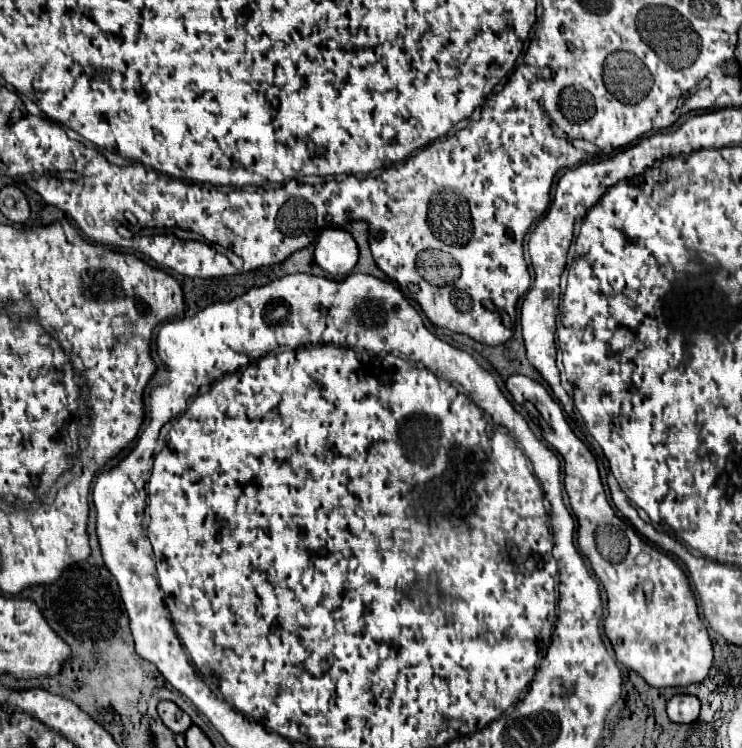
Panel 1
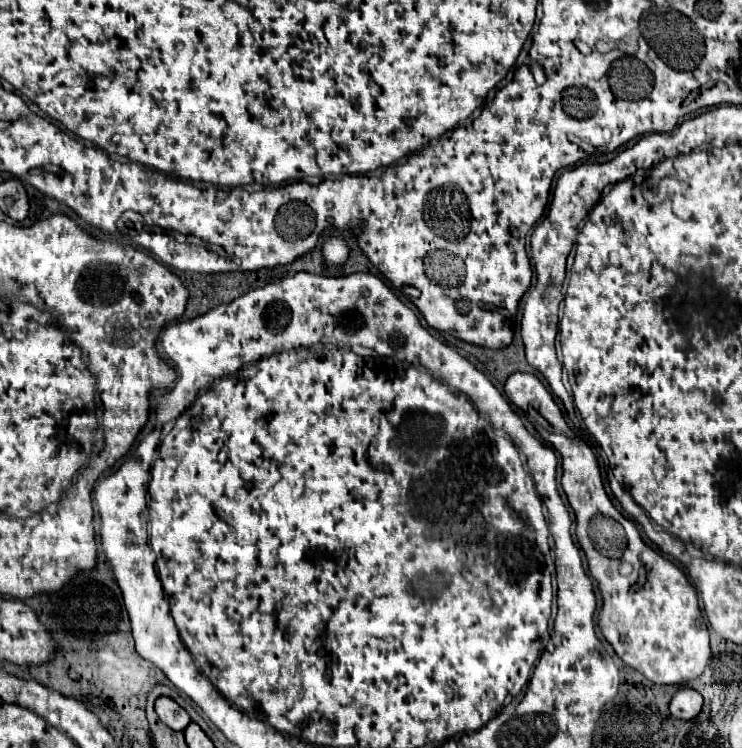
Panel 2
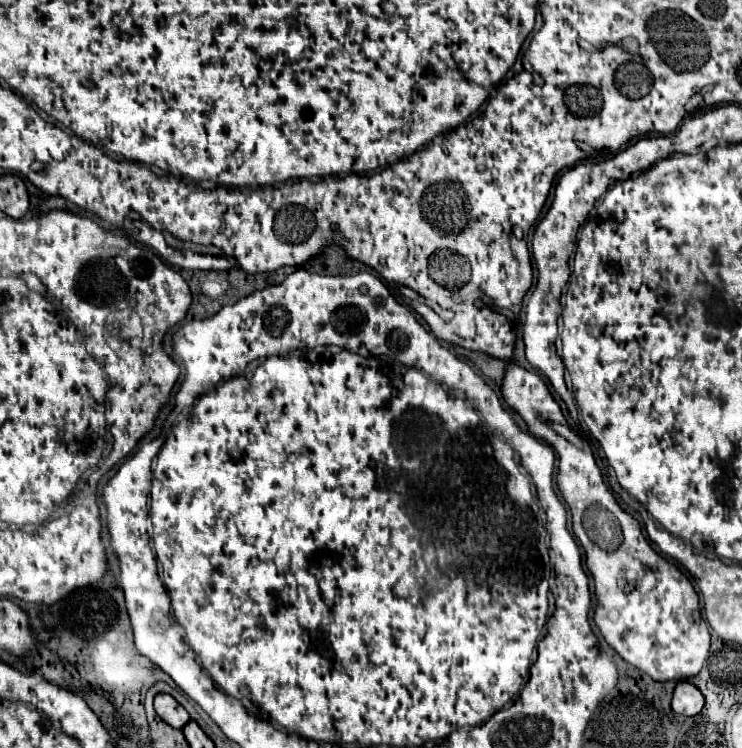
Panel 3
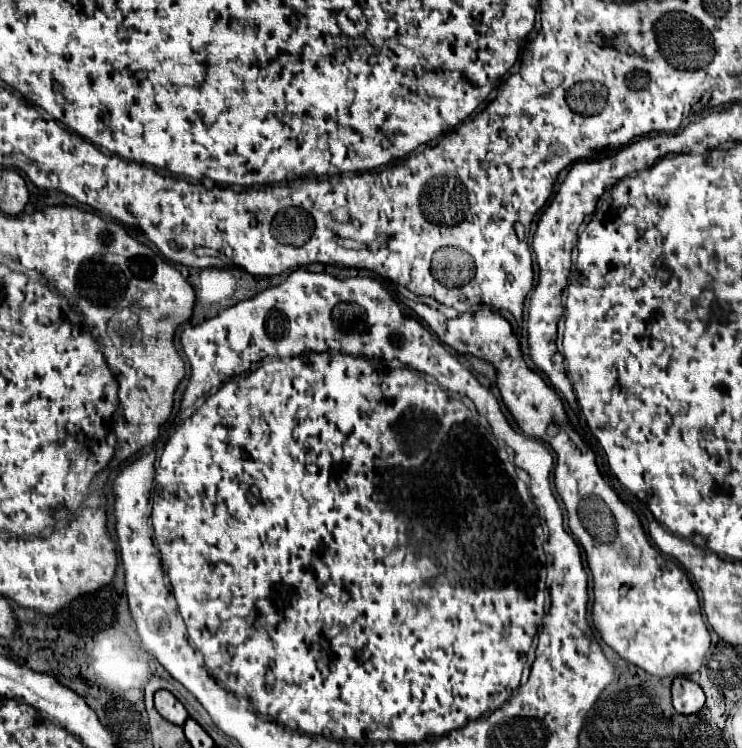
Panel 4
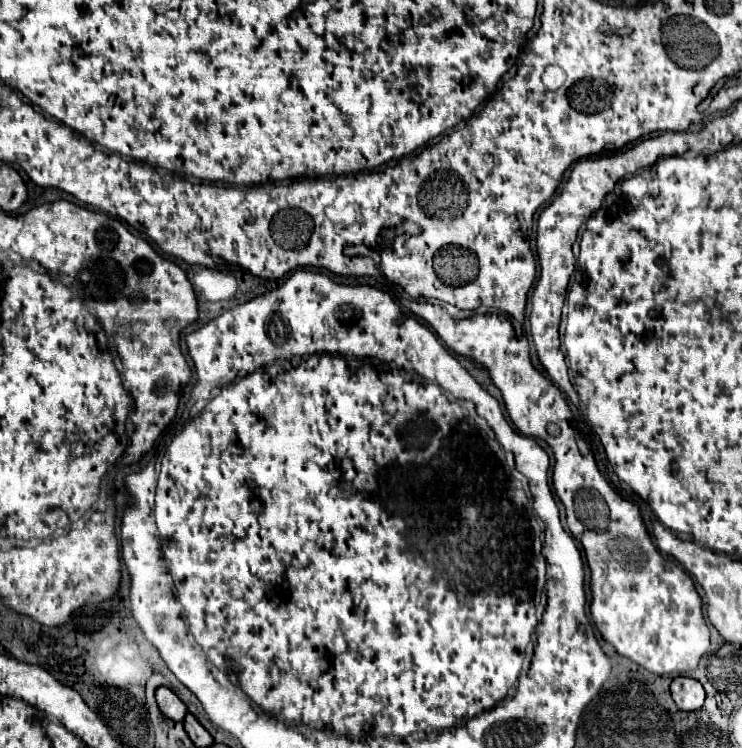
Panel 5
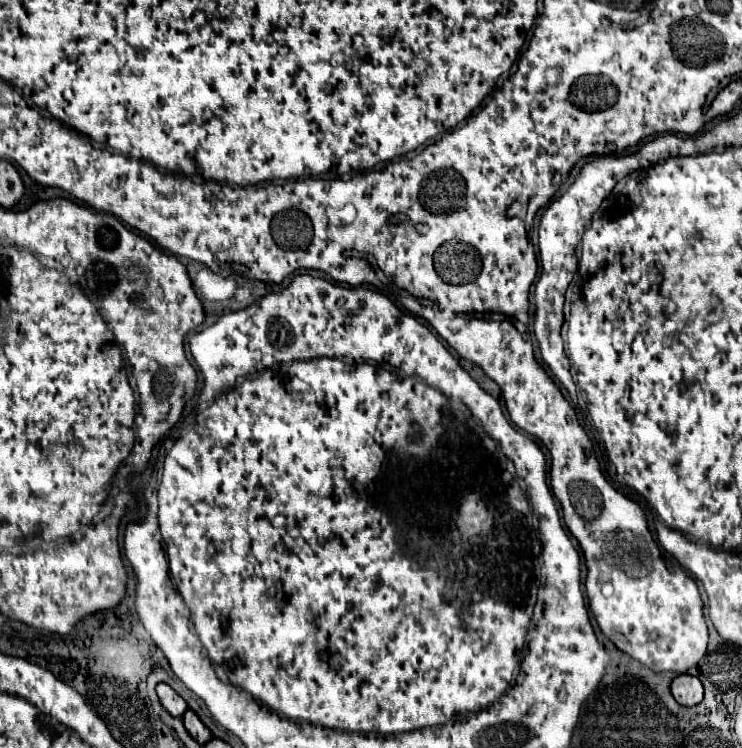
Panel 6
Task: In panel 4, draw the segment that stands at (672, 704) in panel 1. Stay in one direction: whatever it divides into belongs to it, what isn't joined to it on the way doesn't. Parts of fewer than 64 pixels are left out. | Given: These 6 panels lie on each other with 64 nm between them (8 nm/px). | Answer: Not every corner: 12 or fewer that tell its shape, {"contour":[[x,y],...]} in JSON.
{"contour":[[674,678],[672,702],[680,714],[704,706],[702,688],[690,678]]}

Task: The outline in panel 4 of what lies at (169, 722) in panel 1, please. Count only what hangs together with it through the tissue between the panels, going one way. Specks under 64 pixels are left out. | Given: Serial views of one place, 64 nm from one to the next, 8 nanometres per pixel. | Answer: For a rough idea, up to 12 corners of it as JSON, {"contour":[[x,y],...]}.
{"contour":[[168,690],[154,694],[156,710],[172,724],[182,726],[186,708]]}

